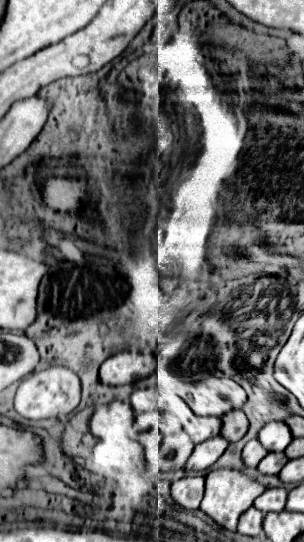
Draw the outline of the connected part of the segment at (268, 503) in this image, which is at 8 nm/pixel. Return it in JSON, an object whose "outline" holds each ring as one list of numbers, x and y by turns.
{"outline":[[268,488,268,490,264,490,264,494,260,494,254,500,254,506,258,510,262,510,264,514,268,514,268,512,280,512,280,510,284,510,286,494,288,492,284,488]]}

